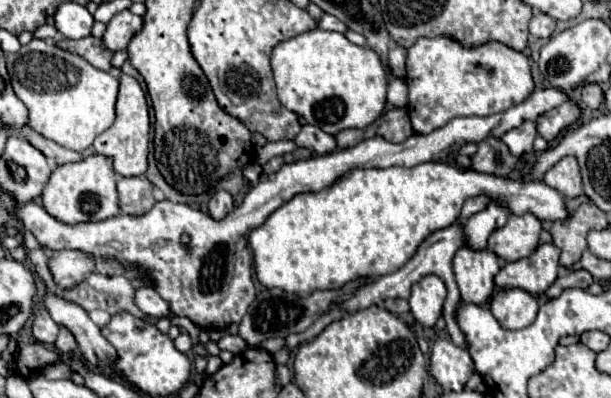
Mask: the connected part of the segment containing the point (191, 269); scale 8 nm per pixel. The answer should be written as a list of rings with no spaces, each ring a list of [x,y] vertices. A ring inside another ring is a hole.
[[[536,88],[534,94],[518,104],[518,106],[512,106],[510,110],[502,112],[502,114],[494,114],[490,118],[454,118],[450,120],[444,128],[438,128],[434,130],[432,134],[426,134],[426,136],[420,136],[420,134],[414,134],[410,138],[406,138],[404,142],[400,144],[394,144],[394,142],[386,142],[384,138],[370,138],[370,140],[362,140],[358,146],[354,148],[346,148],[346,150],[336,150],[336,152],[330,152],[330,154],[324,154],[324,156],[312,156],[308,160],[302,160],[302,162],[294,162],[294,164],[286,164],[282,166],[276,174],[268,176],[266,180],[262,178],[252,190],[250,194],[246,194],[244,202],[234,210],[230,212],[222,222],[210,218],[208,214],[200,212],[200,210],[194,210],[186,204],[174,204],[174,202],[156,202],[152,206],[150,212],[146,212],[144,216],[138,216],[138,218],[130,218],[126,214],[120,214],[120,216],[114,216],[114,218],[108,218],[108,220],[102,220],[102,222],[86,222],[86,224],[76,224],[76,226],[70,226],[70,224],[64,224],[64,222],[58,222],[56,218],[52,218],[40,204],[34,204],[34,202],[28,202],[28,204],[18,204],[18,210],[16,210],[16,218],[24,222],[24,228],[28,232],[32,232],[38,242],[42,246],[48,246],[52,250],[64,250],[64,248],[72,248],[72,250],[84,250],[88,254],[94,254],[96,258],[116,258],[120,260],[122,264],[138,264],[142,270],[146,270],[150,274],[150,278],[154,280],[156,284],[156,292],[168,300],[170,308],[172,308],[172,314],[176,316],[186,316],[190,318],[198,328],[202,330],[226,330],[230,324],[238,324],[242,320],[242,316],[246,314],[250,302],[256,298],[256,288],[254,288],[254,282],[252,282],[252,272],[250,272],[250,252],[248,252],[248,244],[238,244],[240,238],[252,230],[254,226],[260,226],[278,206],[286,204],[290,198],[294,198],[296,194],[304,194],[304,192],[318,192],[330,184],[334,184],[342,174],[354,170],[354,168],[390,168],[390,166],[416,166],[416,164],[422,164],[422,162],[446,162],[446,156],[454,150],[460,150],[464,144],[468,142],[482,142],[484,138],[488,136],[494,136],[494,138],[500,138],[504,132],[512,130],[512,128],[518,128],[522,122],[526,120],[536,120],[538,116],[542,116],[544,112],[560,106],[562,102],[566,102],[568,96],[562,92],[562,90],[556,90],[556,88]],[[182,234],[190,234],[190,246],[192,250],[186,250],[182,244],[180,244],[180,236]]]

